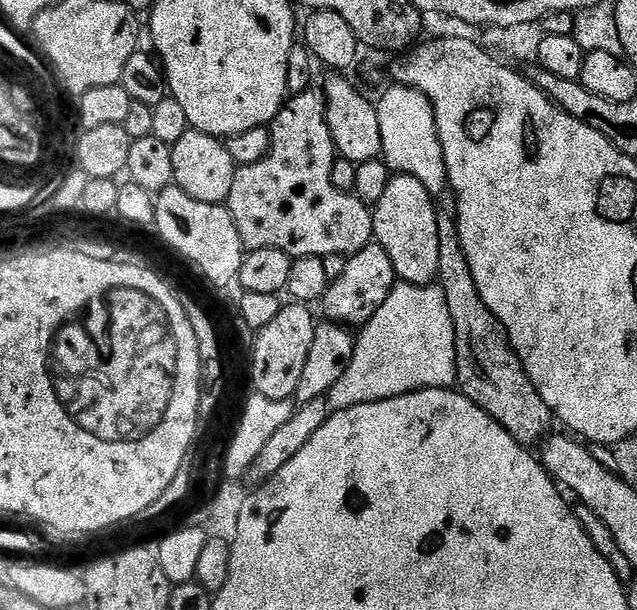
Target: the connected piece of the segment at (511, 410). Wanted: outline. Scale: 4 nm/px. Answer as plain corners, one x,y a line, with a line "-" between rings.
444,196
436,202
438,216
438,285
446,296
446,308
450,308
450,320
456,337
456,386
478,408
482,408
514,440
529,448
536,448
554,430
554,415
546,408
546,400
538,396
538,388
526,376
526,368
512,350
508,333
478,292
466,252
462,252
462,240
458,238
456,223
456,199

